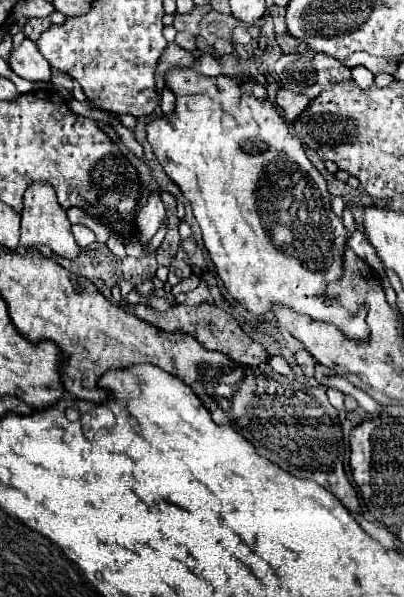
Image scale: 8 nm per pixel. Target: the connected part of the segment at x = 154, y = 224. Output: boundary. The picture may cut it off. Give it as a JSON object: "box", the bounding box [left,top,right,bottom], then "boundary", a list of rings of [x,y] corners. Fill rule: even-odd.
{"box":[136,194,166,244],"boundary":[[[150,194],[148,204],[140,208],[138,218],[136,218],[136,228],[138,228],[138,240],[142,244],[146,244],[162,226],[162,222],[166,220],[166,208],[160,200],[160,196]]]}

